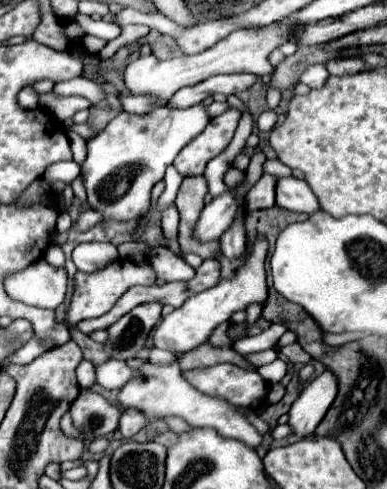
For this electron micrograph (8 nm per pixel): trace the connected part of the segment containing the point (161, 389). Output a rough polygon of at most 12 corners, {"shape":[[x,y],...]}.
{"shape":[[177,360],[145,362],[117,406],[179,416],[253,448],[261,434],[225,398],[197,392]]}

